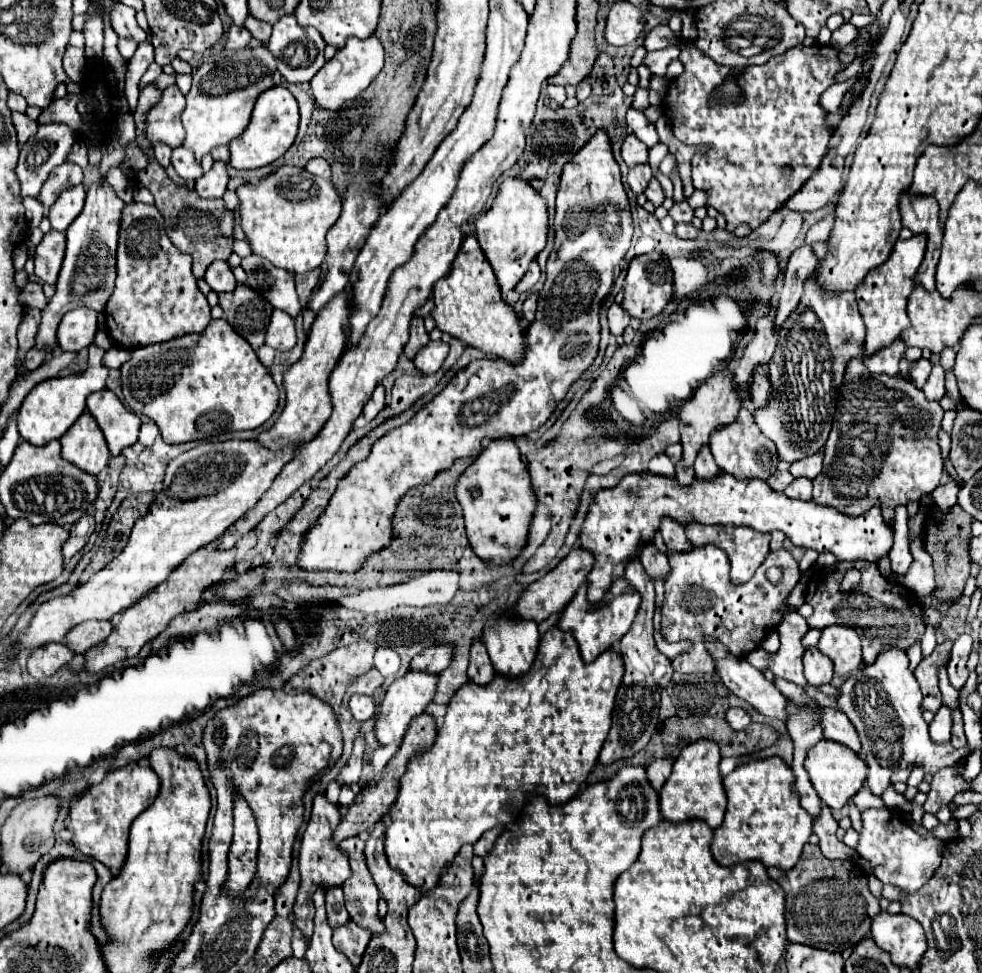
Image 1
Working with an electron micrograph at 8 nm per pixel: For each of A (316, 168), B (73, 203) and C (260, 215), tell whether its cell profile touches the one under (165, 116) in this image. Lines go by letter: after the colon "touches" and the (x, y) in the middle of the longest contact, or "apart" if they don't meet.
A: apart
B: apart
C: apart

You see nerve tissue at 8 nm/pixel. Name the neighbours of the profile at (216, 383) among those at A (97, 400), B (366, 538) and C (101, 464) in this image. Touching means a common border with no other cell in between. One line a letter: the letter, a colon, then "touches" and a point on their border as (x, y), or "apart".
A: touches (133, 410)
B: apart
C: apart

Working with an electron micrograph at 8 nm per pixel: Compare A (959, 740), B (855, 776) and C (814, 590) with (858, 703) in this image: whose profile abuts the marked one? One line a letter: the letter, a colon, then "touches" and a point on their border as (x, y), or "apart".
A: touches (954, 745)
B: touches (867, 771)
C: touches (886, 651)

